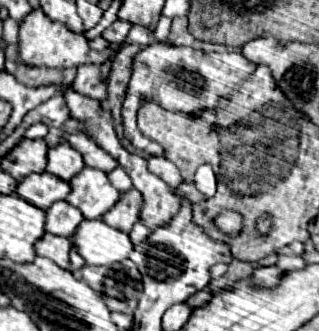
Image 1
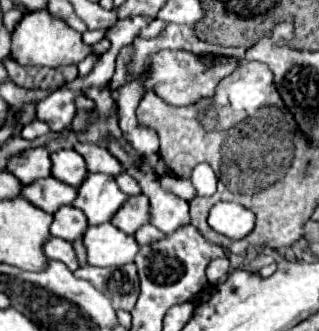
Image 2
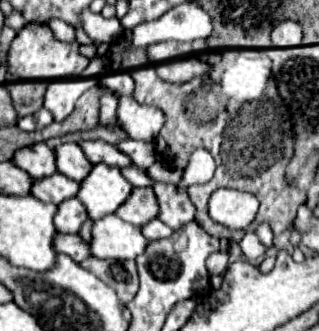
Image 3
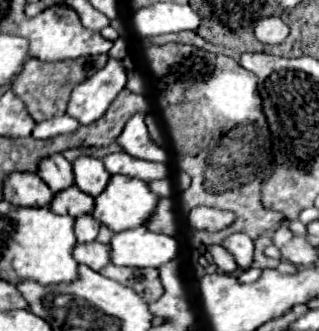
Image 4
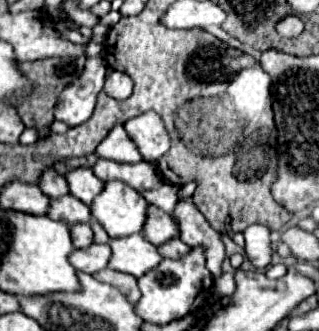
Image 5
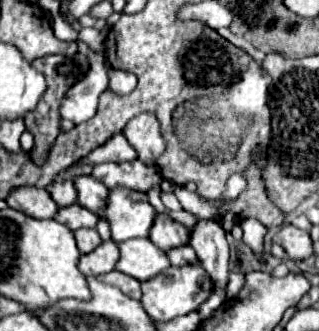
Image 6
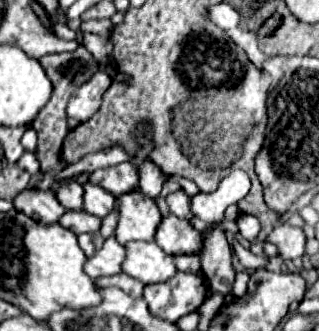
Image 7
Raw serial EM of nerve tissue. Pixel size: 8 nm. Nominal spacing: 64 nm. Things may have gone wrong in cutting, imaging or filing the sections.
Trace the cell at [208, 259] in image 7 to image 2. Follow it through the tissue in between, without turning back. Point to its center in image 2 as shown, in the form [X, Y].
[169, 212]

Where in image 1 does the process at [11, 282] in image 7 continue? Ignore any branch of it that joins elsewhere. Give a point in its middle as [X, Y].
[1, 226]

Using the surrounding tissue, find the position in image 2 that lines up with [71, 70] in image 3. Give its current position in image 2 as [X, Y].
[70, 58]

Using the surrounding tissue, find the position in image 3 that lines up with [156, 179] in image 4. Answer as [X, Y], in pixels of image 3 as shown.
[136, 170]

